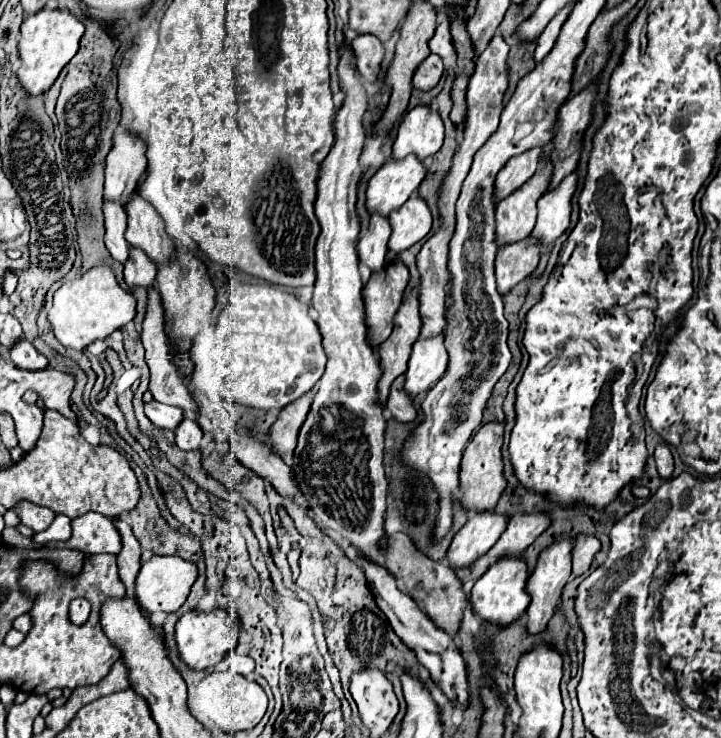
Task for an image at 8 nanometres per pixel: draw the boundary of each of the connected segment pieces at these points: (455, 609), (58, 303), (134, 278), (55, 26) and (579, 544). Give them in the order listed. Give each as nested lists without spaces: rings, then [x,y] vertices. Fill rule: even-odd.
[[[397,533],[393,535],[393,547],[383,547],[381,549],[387,569],[397,577],[397,587],[409,595],[413,601],[417,601],[417,605],[425,609],[427,617],[445,633],[449,633],[451,637],[457,633],[461,617],[463,617],[463,607],[465,607],[465,595],[461,591],[461,581],[455,577],[453,571],[449,571],[449,567],[445,567],[445,563],[437,563],[431,561],[429,557],[425,557],[421,551],[415,549],[413,541],[409,539],[409,535],[405,533]]]
[[[93,267],[83,277],[63,283],[53,295],[49,321],[61,345],[85,349],[97,339],[109,337],[115,329],[125,327],[135,317],[135,297],[121,289],[111,267]]]
[[[131,247],[129,259],[125,261],[125,283],[129,287],[137,285],[137,287],[151,287],[155,283],[155,275],[157,275],[157,265],[137,247]]]
[[[47,9],[29,15],[21,25],[19,35],[19,59],[21,67],[17,71],[19,83],[31,93],[41,95],[45,93],[61,73],[61,69],[73,59],[73,55],[79,49],[79,41],[83,37],[85,25],[69,11],[65,9]]]
[[[587,533],[577,535],[575,545],[573,545],[573,575],[583,575],[589,569],[599,547],[601,543],[597,537],[587,535]]]

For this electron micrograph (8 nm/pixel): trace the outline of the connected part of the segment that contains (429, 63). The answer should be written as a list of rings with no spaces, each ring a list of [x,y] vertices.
[[[429,55],[413,75],[413,87],[421,91],[429,91],[437,85],[443,75],[443,61],[439,55]]]

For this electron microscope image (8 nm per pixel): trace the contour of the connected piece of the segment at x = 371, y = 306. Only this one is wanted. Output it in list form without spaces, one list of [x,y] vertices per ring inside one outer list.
[[[393,259],[381,275],[371,275],[363,289],[365,299],[365,313],[367,313],[367,327],[369,327],[369,341],[373,347],[383,343],[391,329],[393,329],[393,315],[397,313],[403,291],[409,283],[409,271],[399,261]]]

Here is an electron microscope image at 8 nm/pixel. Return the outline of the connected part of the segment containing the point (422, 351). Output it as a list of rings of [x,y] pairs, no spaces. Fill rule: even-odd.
[[[443,335],[417,339],[409,359],[409,369],[405,373],[405,391],[411,397],[427,393],[431,383],[435,383],[445,373],[447,363],[449,355],[443,345]]]

